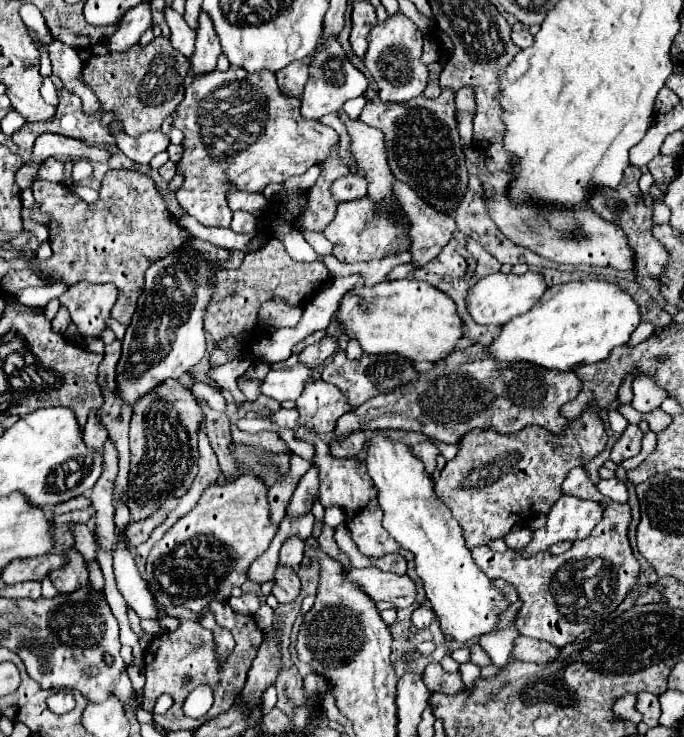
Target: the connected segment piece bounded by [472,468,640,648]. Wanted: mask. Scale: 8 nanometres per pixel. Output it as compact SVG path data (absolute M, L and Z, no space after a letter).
M572 468L572 472L566 476L562 490L570 490L572 496L578 498L586 498L586 500L602 500L608 508L604 510L604 516L600 520L600 524L592 530L592 534L584 540L574 542L574 546L560 554L554 556L550 552L538 552L536 556L530 558L520 558L514 550L510 552L494 552L488 546L480 546L472 550L472 558L478 564L478 568L482 568L482 572L488 578L502 578L510 584L516 586L520 600L524 602L520 612L518 612L518 632L536 640L546 640L558 648L570 644L572 640L576 640L580 634L584 634L586 630L592 630L596 624L600 624L604 618L608 618L620 602L624 602L624 598L628 596L628 592L632 590L632 586L636 584L638 576L640 576L640 564L632 554L632 546L628 540L628 528L632 522L632 514L630 514L630 506L628 504L618 504L614 500L610 500L608 496L600 494L600 490L596 488L596 484L590 480L590 476L586 474L584 468Z

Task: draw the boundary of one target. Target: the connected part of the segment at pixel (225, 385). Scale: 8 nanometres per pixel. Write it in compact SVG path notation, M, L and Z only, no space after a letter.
M248 356L236 358L224 365L210 368L208 376L212 378L222 389L231 392L236 405L244 402L246 397L238 388L236 380L244 375L252 361Z

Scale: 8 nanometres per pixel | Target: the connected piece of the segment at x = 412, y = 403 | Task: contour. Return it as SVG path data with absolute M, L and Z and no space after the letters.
M482 344L458 348L448 358L436 362L436 368L420 374L418 380L402 386L396 392L370 398L360 408L346 412L334 434L342 436L356 430L398 428L422 432L446 444L458 440L472 428L492 428L498 432L518 432L524 426L536 424L554 434L560 434L568 420L560 416L560 406L576 398L580 380L574 372L554 372L536 364L514 362L506 364L488 352Z

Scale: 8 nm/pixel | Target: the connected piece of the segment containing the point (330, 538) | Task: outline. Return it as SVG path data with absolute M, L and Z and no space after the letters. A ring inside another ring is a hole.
M324 525L321 535L316 540L320 548L322 548L322 552L326 552L326 554L332 556L332 558L340 560L347 568L350 565L349 557L338 547L334 539L334 533L334 528Z

